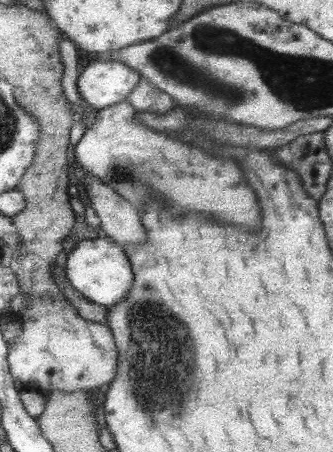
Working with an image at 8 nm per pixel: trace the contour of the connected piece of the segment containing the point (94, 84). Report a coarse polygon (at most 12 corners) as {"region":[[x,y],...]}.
{"region":[[117,60],[92,61],[81,97],[97,111],[127,101],[142,76]]}

